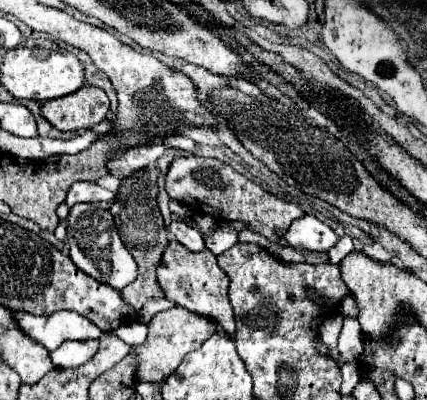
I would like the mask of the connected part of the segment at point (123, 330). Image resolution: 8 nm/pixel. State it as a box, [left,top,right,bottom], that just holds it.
[114,323,148,347]

